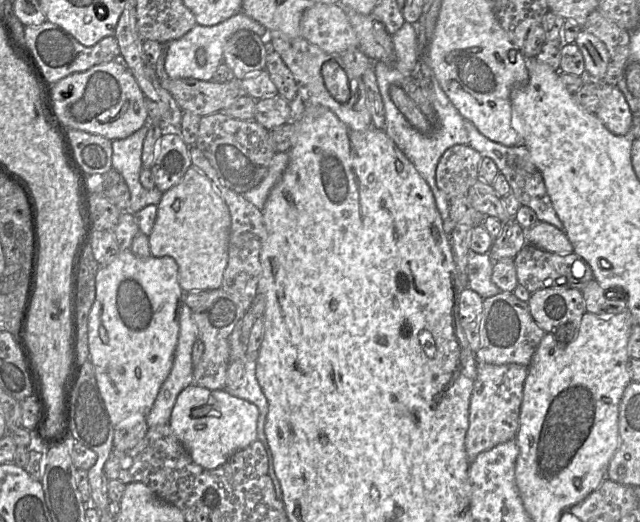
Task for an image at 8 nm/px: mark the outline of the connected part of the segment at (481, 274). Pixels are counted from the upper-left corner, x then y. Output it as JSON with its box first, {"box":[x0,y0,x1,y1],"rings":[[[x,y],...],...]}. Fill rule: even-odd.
{"box":[468,250,501,299],"rings":[[[471,250],[468,252],[468,288],[478,293],[483,299],[501,292],[491,279],[493,264],[488,252],[485,254],[478,254]]]}

